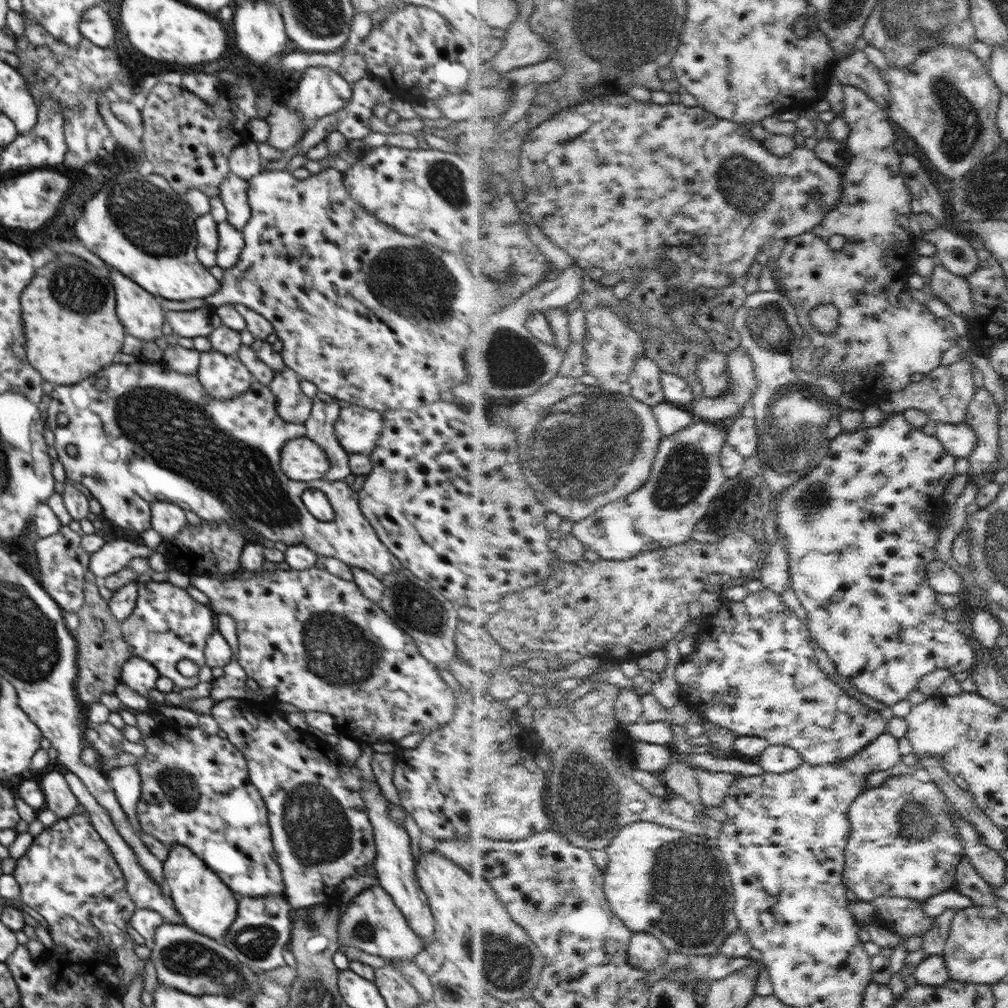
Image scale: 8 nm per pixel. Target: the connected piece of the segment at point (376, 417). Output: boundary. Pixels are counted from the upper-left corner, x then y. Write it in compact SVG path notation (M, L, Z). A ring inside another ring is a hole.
M362 406L342 407L334 424L334 434L348 454L370 454L382 434L382 414Z

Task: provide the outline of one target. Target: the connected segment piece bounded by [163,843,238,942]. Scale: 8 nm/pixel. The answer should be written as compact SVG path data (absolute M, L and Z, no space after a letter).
M176 843L169 850L166 860L163 862L164 883L172 898L176 910L184 917L184 924L197 933L206 935L218 942L223 942L224 934L236 919L236 896L232 890L228 890L226 884L222 884L219 876L216 876L200 857L182 844Z

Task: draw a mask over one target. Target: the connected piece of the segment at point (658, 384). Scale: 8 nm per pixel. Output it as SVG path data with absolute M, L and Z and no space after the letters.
M640 357L630 376L632 394L653 407L667 401L662 368L652 358Z

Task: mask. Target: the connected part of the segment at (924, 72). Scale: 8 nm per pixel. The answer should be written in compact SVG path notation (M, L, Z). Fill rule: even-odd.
M936 45L928 51L922 51L909 67L896 68L892 64L883 75L894 94L889 115L916 140L915 143L924 150L934 168L944 176L954 180L966 175L1002 142L1002 133L996 123L1000 89L990 76L988 66L984 66L970 47Z

